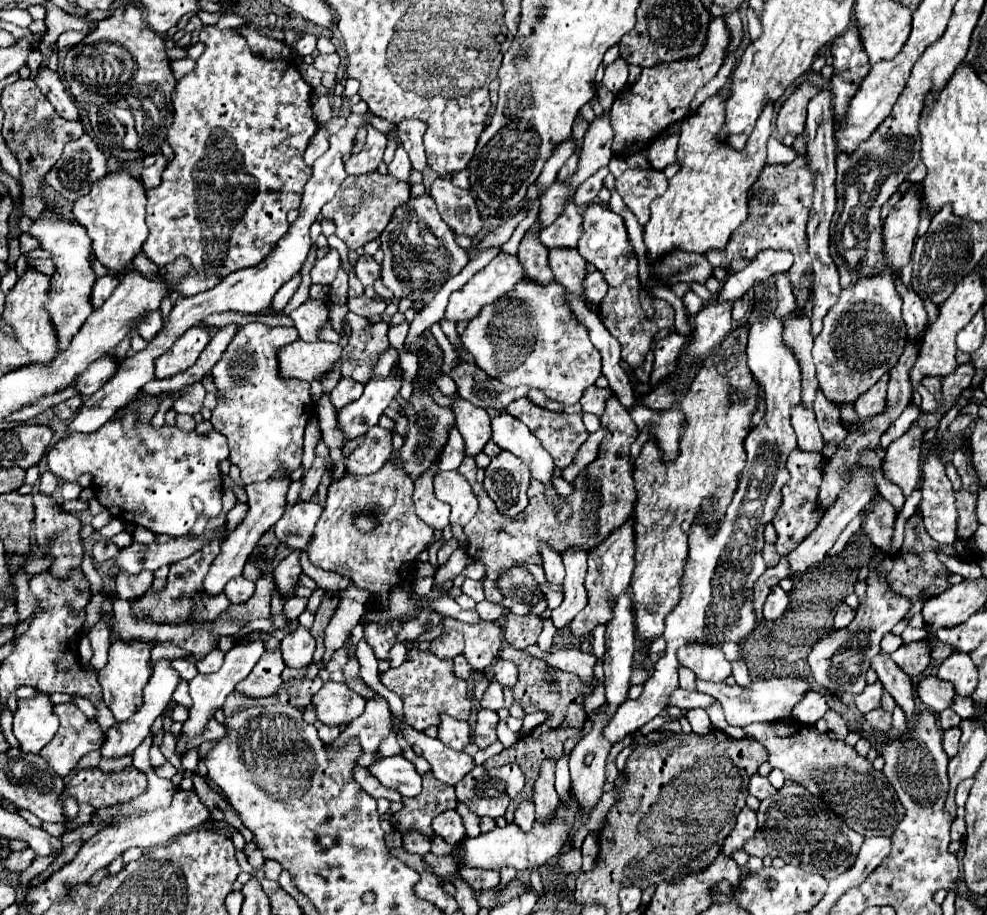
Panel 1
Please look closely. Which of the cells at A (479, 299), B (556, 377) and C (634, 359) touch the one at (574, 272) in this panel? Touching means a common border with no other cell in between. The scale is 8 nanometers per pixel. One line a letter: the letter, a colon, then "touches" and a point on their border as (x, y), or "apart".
A: apart
B: touches (560, 283)
C: touches (582, 256)

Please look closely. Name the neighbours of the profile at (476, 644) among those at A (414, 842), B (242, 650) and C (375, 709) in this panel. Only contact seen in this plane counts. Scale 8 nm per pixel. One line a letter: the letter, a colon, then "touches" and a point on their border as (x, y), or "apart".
A: apart
B: apart
C: apart

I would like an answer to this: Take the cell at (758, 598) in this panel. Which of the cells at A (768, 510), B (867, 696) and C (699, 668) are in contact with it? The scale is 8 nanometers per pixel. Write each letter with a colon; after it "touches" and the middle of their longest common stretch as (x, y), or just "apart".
A: touches (751, 598)
B: apart
C: apart

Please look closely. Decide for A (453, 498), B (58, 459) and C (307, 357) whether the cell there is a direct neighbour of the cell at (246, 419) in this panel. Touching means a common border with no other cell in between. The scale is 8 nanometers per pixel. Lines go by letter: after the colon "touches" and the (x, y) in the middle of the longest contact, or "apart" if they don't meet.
A: apart
B: touches (226, 441)
C: touches (278, 365)

